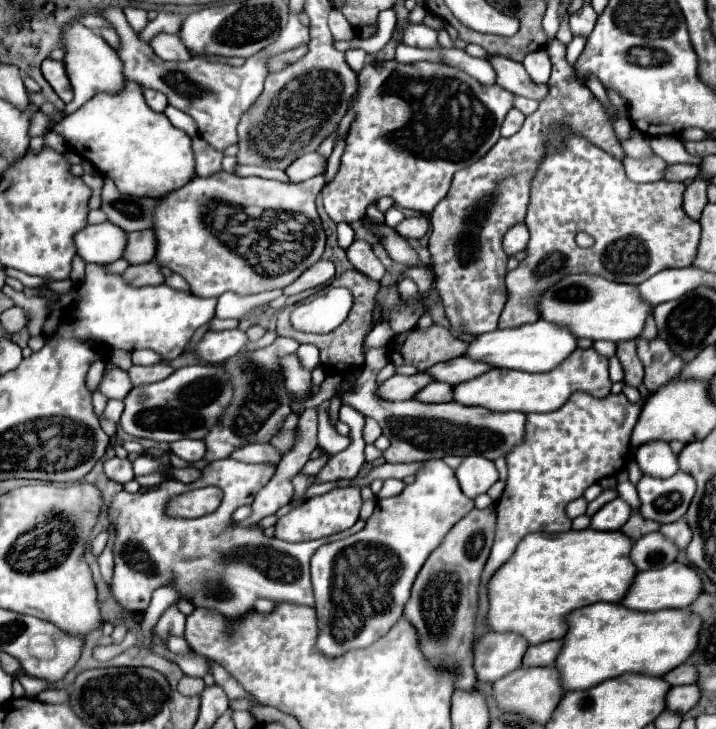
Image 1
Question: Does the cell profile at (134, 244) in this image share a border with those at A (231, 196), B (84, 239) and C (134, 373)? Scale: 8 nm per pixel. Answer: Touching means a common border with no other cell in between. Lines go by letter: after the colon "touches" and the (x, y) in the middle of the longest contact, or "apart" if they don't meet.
A: touches (155, 243)
B: touches (123, 245)
C: apart

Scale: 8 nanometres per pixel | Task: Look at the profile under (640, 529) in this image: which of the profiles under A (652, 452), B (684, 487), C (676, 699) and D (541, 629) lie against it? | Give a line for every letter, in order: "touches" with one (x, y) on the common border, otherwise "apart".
A: apart
B: touches (648, 519)
C: apart
D: touches (626, 535)

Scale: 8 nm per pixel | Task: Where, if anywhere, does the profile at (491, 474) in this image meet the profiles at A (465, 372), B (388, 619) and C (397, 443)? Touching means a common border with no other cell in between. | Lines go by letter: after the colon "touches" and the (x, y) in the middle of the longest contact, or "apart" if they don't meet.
A: apart
B: touches (460, 487)
C: touches (480, 455)

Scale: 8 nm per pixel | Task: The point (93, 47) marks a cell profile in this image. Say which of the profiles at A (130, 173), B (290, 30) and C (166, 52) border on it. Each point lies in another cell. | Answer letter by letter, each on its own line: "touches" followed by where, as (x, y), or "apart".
A: touches (98, 94)
B: touches (123, 65)
C: apart

